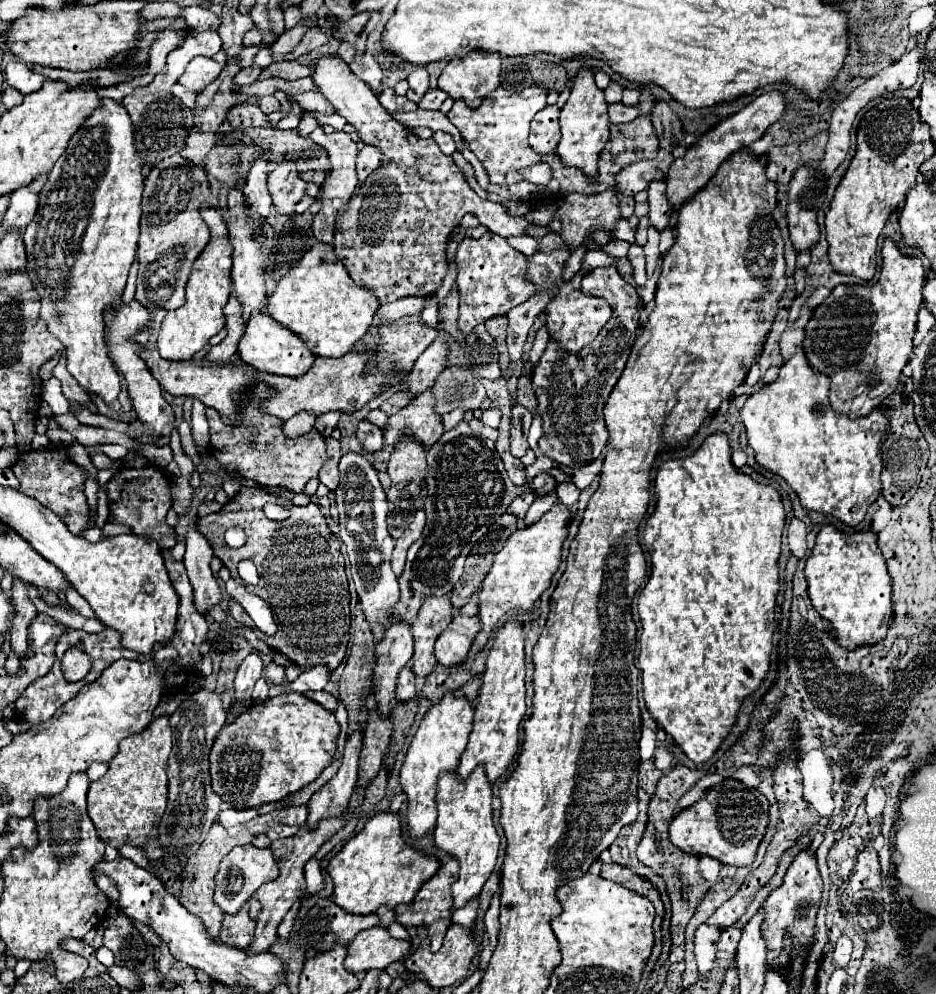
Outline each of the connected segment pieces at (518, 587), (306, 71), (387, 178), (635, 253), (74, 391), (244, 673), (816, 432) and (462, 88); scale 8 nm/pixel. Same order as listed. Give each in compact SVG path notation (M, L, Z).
M557 502L537 522L515 530L505 546L495 554L495 562L479 590L479 620L483 634L491 634L499 620L509 612L533 610L539 596L549 588L553 574L561 564L561 548L569 534L569 506Z
M297 60L292 62L273 63L265 67L265 72L261 74L261 80L265 78L279 77L285 80L296 80L311 75L312 68L298 63Z
M325 56L311 66L315 68L313 80L315 80L319 92L337 108L337 114L341 114L351 126L355 126L363 144L379 148L385 156L381 166L377 170L373 170L371 176L359 184L357 192L347 202L345 212L339 216L339 222L335 228L335 242L333 242L337 258L343 262L349 276L359 286L371 290L379 298L381 304L389 304L389 302L395 302L405 296L427 298L441 286L441 280L447 270L445 246L447 246L447 240L449 240L453 228L459 226L459 222L465 214L477 216L479 222L489 232L495 232L503 238L523 236L523 230L527 226L531 226L523 216L521 218L509 216L501 204L481 200L469 188L467 180L463 178L463 174L459 172L455 162L439 150L437 142L433 138L421 140L409 128L395 122L391 118L391 114L379 104L379 100L371 92L371 88L365 82L361 82L339 56Z
M631 244L627 258L629 258L631 264L633 264L635 284L637 284L637 286L645 286L647 276L645 276L645 254L643 254L643 248L637 246L637 244Z
M65 352L61 354L57 366L53 368L53 376L61 382L61 390L63 394L69 398L69 400L75 400L75 402L91 402L89 400L89 394L77 384L77 380L73 380L73 376L67 372L65 368Z
M249 654L237 670L233 700L251 700L253 686L261 676L263 676L263 664L259 654Z
M799 346L795 356L781 366L779 378L747 398L741 418L747 430L747 442L755 450L755 460L761 468L779 474L795 490L803 508L833 514L837 520L853 528L865 518L869 506L881 496L883 458L879 444L889 432L889 420L879 408L865 418L851 420L849 416L835 414L829 406L829 378L809 366Z
M469 52L465 58L453 58L445 70L441 72L439 76L439 90L447 92L449 98L453 100L463 100L469 108L479 108L479 102L489 94L493 92L497 86L499 86L499 74L501 74L501 56L495 54L495 52Z

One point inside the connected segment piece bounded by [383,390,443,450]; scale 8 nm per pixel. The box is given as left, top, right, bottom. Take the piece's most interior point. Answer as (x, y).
(418, 418)

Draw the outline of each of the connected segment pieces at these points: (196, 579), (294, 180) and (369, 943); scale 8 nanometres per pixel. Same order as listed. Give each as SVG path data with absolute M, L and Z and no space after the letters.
M191 524L187 530L187 552L183 556L193 592L195 592L195 606L199 614L207 614L213 606L221 602L221 588L213 578L209 562L213 558L213 550L203 534L199 534L197 524Z
M281 162L269 174L269 194L273 198L273 206L279 214L291 216L295 214L295 204L305 194L305 182L297 176L297 168L293 162Z
M373 926L355 936L347 948L345 968L351 974L361 974L373 968L385 970L391 962L401 960L411 950L409 940L393 938L387 928Z

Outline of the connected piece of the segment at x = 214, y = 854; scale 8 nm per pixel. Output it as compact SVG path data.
M213 822L211 830L207 832L203 844L199 846L199 850L189 858L185 870L183 870L183 876L181 876L181 892L179 892L179 900L181 904L191 912L195 914L211 940L217 940L219 936L219 928L221 928L221 920L223 920L223 912L221 908L213 902L213 890L215 890L215 874L219 870L219 862L223 860L223 856L227 856L235 846L241 846L241 844L247 844L251 840L249 834L237 834L237 836L229 836L227 830L219 824L219 822Z

